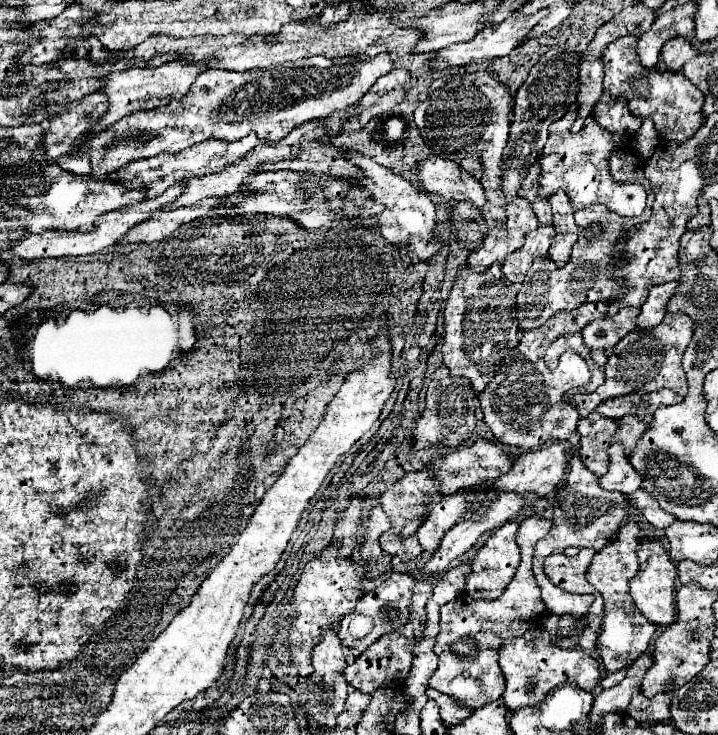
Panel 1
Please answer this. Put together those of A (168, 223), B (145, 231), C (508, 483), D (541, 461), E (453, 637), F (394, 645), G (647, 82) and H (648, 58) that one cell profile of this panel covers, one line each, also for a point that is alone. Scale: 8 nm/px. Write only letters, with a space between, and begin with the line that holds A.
A B
C D
E
F
G
H

